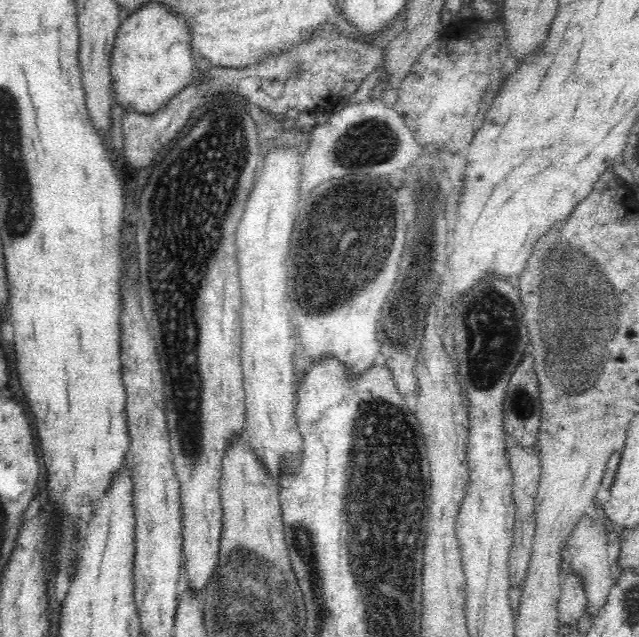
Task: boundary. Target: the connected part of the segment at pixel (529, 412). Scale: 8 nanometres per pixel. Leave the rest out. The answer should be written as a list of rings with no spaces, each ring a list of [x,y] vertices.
[[[525,355],[523,361],[515,367],[509,385],[505,389],[505,401],[503,401],[503,410],[505,413],[505,429],[512,443],[519,447],[529,449],[538,442],[538,433],[542,421],[542,403],[540,402],[540,387],[538,375],[533,369],[533,359],[531,355]]]

